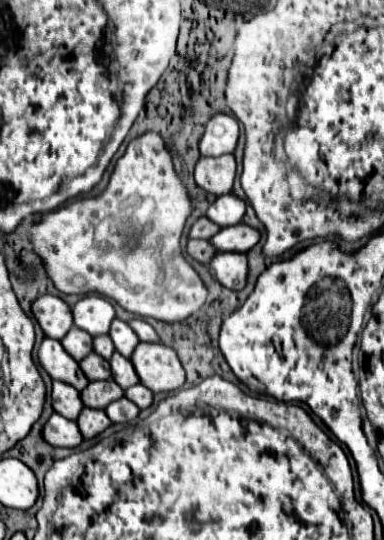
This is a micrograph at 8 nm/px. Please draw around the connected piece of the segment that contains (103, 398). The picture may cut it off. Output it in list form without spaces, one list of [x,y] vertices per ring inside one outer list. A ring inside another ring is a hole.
[[[101,380],[101,382],[91,382],[83,392],[81,400],[87,408],[97,408],[105,410],[111,402],[123,398],[123,390],[113,382],[113,380]]]

